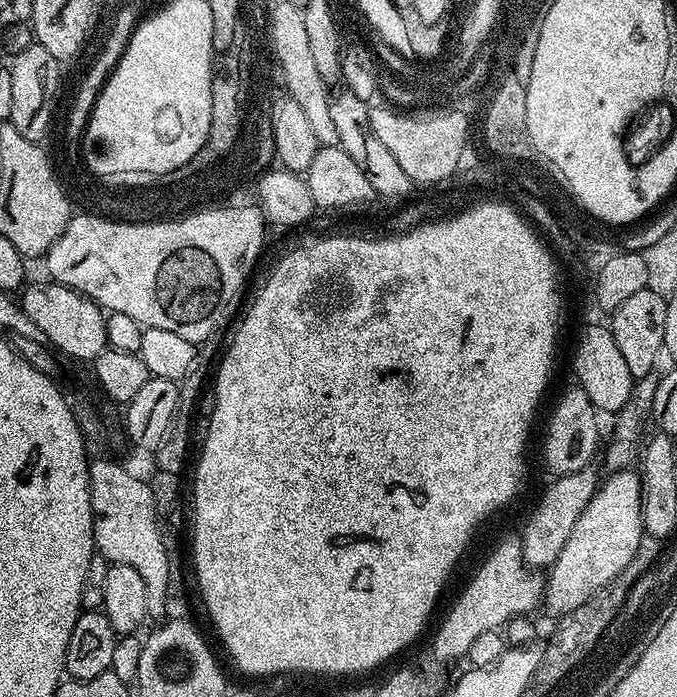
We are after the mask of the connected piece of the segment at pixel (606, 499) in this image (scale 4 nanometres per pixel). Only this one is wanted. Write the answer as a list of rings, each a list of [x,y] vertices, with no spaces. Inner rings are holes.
[[[625,470],[613,473],[607,478],[609,480],[605,484],[603,481],[597,487],[594,498],[590,498],[586,510],[582,510],[578,522],[574,522],[574,530],[570,530],[570,538],[566,538],[566,546],[562,546],[562,554],[558,554],[558,558],[547,573],[542,604],[545,609],[548,607],[556,618],[571,617],[579,613],[589,602],[595,601],[598,590],[605,588],[630,563],[630,558],[634,558],[638,542],[645,535],[641,473],[636,470]]]

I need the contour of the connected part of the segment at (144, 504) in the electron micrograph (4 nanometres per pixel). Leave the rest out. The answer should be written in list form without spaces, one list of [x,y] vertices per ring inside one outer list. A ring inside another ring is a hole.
[[[93,459],[88,465],[95,551],[99,555],[101,552],[109,565],[125,564],[138,570],[138,574],[142,574],[142,582],[146,582],[148,616],[163,617],[170,593],[168,583],[172,580],[172,568],[168,565],[168,548],[160,533],[161,521],[156,515],[152,485],[147,479],[131,476],[122,465],[104,459]]]

